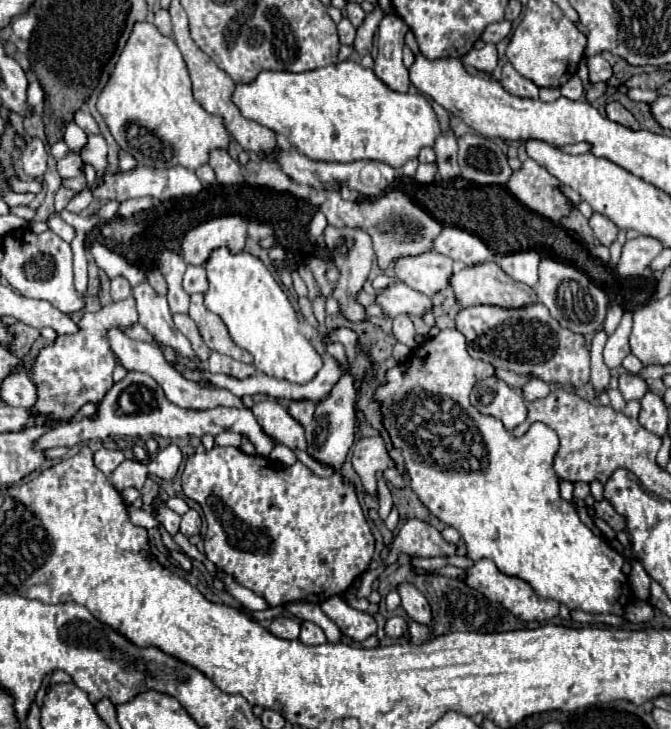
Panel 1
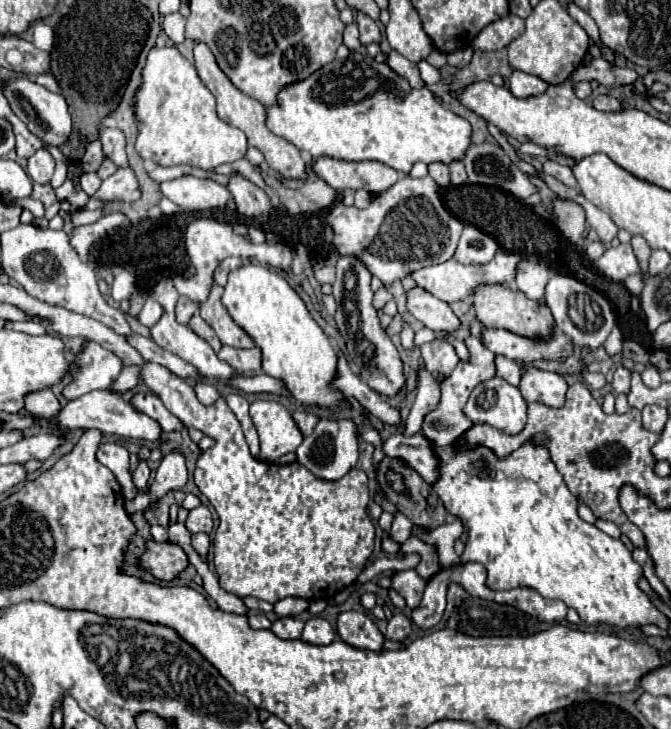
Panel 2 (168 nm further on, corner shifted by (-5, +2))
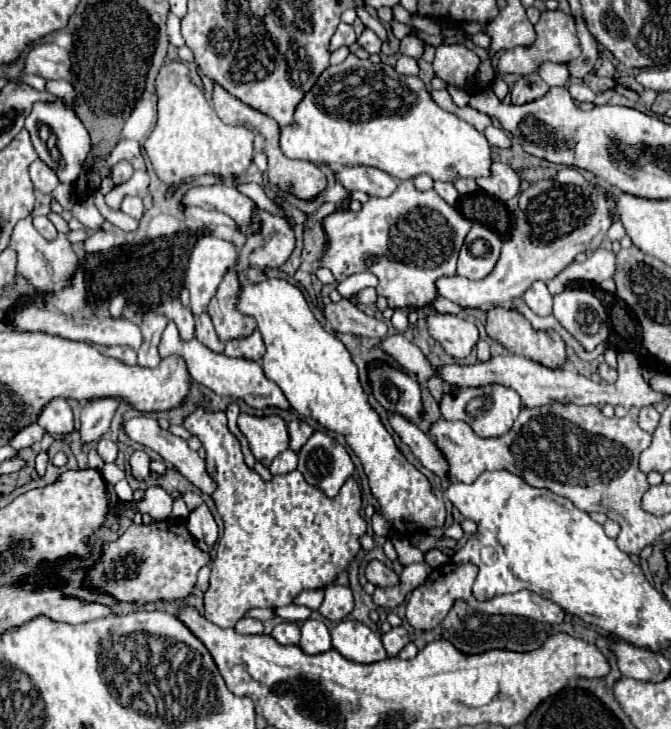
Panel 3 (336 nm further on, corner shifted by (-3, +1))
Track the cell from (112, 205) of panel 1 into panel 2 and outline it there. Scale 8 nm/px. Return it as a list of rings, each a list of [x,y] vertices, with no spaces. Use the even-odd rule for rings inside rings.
[[[90,210],[72,212],[70,216],[72,216],[72,224],[74,224],[74,226],[86,226],[86,224],[96,222],[96,220],[102,216],[102,210],[94,210],[94,212],[90,212]]]

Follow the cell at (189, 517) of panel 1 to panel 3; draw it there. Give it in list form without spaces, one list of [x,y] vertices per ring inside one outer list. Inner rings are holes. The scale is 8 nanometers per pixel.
[[[200,505],[198,509],[194,509],[186,521],[188,531],[192,533],[194,539],[202,539],[208,543],[208,547],[212,549],[212,545],[218,539],[218,525],[212,517],[212,513],[208,511],[206,505]]]

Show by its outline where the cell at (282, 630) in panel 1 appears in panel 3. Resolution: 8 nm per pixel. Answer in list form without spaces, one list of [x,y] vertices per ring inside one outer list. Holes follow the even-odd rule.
[[[292,621],[278,623],[274,627],[274,631],[272,631],[272,637],[280,645],[298,645],[298,641],[300,641],[300,627],[298,627],[298,623],[292,623]]]

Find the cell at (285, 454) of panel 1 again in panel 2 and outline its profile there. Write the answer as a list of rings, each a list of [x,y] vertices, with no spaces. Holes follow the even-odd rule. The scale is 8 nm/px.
[[[322,418],[314,432],[304,438],[304,442],[296,450],[298,462],[306,466],[316,478],[334,482],[340,480],[346,472],[350,472],[358,462],[358,438],[356,438],[356,426],[352,420],[328,420]]]

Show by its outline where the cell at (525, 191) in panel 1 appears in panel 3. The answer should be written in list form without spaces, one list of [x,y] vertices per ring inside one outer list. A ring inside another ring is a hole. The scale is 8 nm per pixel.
[[[562,167],[558,171],[558,175],[556,175],[556,181],[562,185],[583,185],[585,179],[580,175],[580,171],[576,167]]]

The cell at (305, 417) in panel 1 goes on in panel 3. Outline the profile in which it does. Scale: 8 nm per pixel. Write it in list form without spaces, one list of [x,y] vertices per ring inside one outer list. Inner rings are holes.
[[[294,419],[288,423],[288,433],[290,433],[290,449],[300,451],[300,447],[308,441],[314,429],[304,419]]]

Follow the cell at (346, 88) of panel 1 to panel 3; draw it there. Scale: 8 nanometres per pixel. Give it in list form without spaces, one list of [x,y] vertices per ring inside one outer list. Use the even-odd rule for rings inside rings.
[[[348,55],[340,65],[328,67],[314,87],[294,109],[294,121],[280,127],[280,149],[290,159],[306,159],[312,163],[338,163],[338,165],[370,165],[378,167],[392,177],[406,181],[420,173],[430,175],[434,181],[456,181],[458,177],[486,177],[490,175],[490,143],[470,123],[458,119],[454,113],[440,109],[428,95],[420,77],[406,77],[390,65],[374,67],[356,55]]]

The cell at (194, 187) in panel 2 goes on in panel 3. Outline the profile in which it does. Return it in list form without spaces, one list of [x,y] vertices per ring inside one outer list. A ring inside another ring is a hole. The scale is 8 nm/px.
[[[218,181],[210,187],[204,187],[204,185],[190,187],[180,201],[186,207],[196,205],[208,211],[222,211],[238,223],[244,235],[250,233],[250,209],[254,209],[254,201],[238,193],[238,189],[230,183]]]

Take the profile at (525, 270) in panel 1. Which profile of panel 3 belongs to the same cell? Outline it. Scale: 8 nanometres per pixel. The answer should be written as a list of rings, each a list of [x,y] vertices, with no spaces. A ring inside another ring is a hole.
[[[534,281],[530,289],[522,295],[524,303],[536,313],[536,315],[550,315],[552,313],[552,295],[544,281]]]

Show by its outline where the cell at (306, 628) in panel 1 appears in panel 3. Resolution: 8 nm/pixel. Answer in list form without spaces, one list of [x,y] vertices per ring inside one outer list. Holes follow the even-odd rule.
[[[306,619],[302,623],[302,639],[300,639],[300,649],[308,655],[316,655],[316,653],[324,653],[332,649],[330,643],[330,631],[322,621],[314,621],[314,619]]]

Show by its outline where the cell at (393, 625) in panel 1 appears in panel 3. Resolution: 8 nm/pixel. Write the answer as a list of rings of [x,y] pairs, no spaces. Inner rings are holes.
[[[400,625],[400,627],[392,627],[388,633],[382,635],[382,643],[384,643],[386,653],[388,653],[390,657],[398,655],[398,651],[400,651],[408,641],[410,641],[410,639],[408,639],[408,631],[406,631],[402,625]]]

